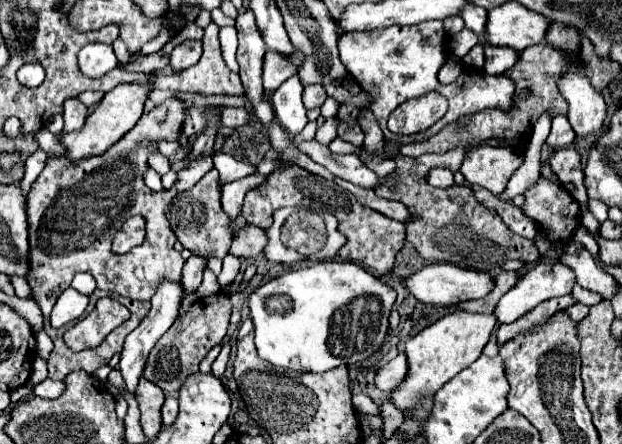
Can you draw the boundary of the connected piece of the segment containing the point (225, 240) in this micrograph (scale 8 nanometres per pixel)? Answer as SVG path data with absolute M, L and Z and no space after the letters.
M209 170L191 190L181 192L171 210L167 212L167 218L171 220L173 232L177 234L177 240L189 248L195 256L201 258L225 258L231 244L231 232L227 230L231 218L223 214L221 210L221 192L219 192L219 172Z

